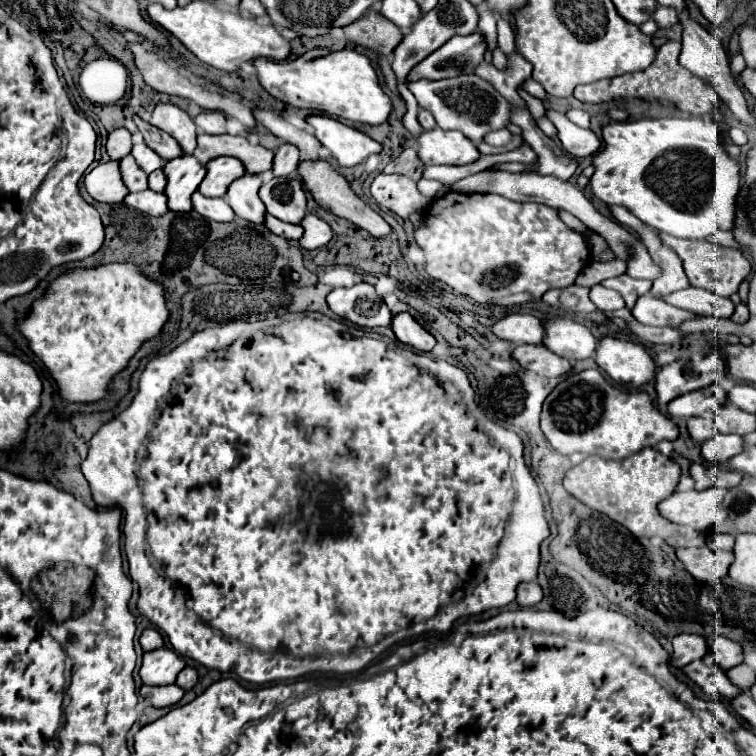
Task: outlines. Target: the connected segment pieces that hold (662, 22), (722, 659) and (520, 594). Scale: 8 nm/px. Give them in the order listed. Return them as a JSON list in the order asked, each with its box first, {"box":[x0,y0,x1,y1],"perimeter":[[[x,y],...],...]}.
[{"box":[653,8,679,28],"perimeter":[[[657,8],[657,12],[653,14],[653,18],[657,20],[657,24],[661,28],[669,28],[675,22],[679,22],[679,12],[675,12],[675,8]]]},{"box":[711,636,743,670],"perimeter":[[[715,636],[711,644],[711,656],[721,668],[729,670],[743,662],[743,648],[725,636]]]},{"box":[517,582,543,608],"perimeter":[[[523,582],[517,588],[517,604],[523,608],[531,608],[543,600],[543,590],[537,582]]]}]

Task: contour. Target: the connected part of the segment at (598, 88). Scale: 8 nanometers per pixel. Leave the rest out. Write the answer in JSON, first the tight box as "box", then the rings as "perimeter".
{"box":[573,40,711,116],"perimeter":[[[671,40],[659,48],[655,62],[647,70],[629,72],[623,76],[615,76],[611,80],[597,80],[595,84],[581,84],[575,88],[573,96],[581,102],[609,102],[611,98],[651,98],[653,96],[653,98],[665,98],[665,100],[673,102],[679,110],[683,110],[687,114],[701,116],[711,106],[707,102],[707,92],[705,92],[707,84],[701,78],[693,76],[689,70],[685,70],[677,62],[679,50],[681,50],[681,44]]]}

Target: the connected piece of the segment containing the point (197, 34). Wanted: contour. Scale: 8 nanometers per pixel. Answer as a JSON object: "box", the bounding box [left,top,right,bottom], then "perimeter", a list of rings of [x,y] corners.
{"box":[147,2,291,72],"perimeter":[[[189,2],[187,6],[177,6],[173,10],[165,10],[161,4],[149,4],[147,16],[163,30],[177,36],[201,62],[225,72],[239,70],[247,60],[285,60],[291,56],[291,42],[285,40],[271,22],[245,18],[239,12],[225,12],[209,2]]]}

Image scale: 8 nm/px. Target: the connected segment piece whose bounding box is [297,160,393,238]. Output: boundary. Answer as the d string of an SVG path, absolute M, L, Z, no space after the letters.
M301 160L299 166L297 166L297 172L301 174L301 178L303 178L307 190L313 194L315 202L317 202L321 208L333 212L333 214L339 216L339 218L345 218L345 220L353 222L355 226L367 230L367 232L369 232L371 236L375 236L375 238L383 238L383 236L391 234L393 228L385 222L385 218L383 218L379 212L375 212L371 206L367 206L367 204L351 190L349 182L347 182L339 172L335 172L335 170L331 168L329 162L325 162L325 160L315 160L315 162Z

